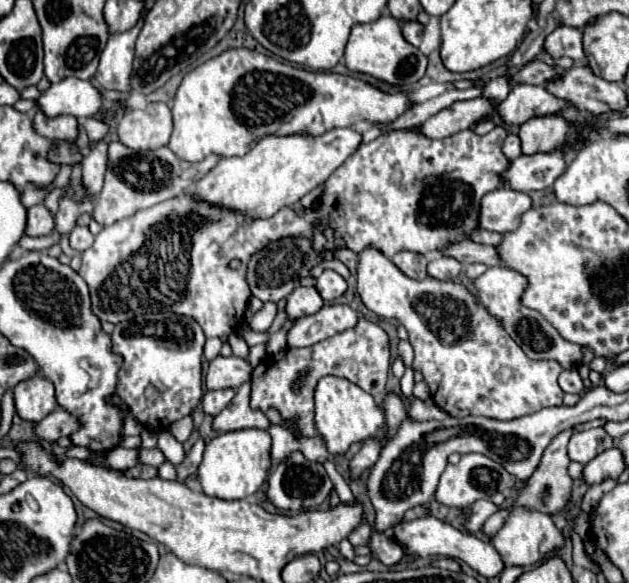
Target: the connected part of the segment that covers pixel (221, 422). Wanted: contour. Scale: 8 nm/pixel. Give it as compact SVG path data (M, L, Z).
M243 383L229 407L225 407L219 415L213 417L215 431L241 431L241 429L269 429L271 421L261 411L253 411L249 407L249 383Z

